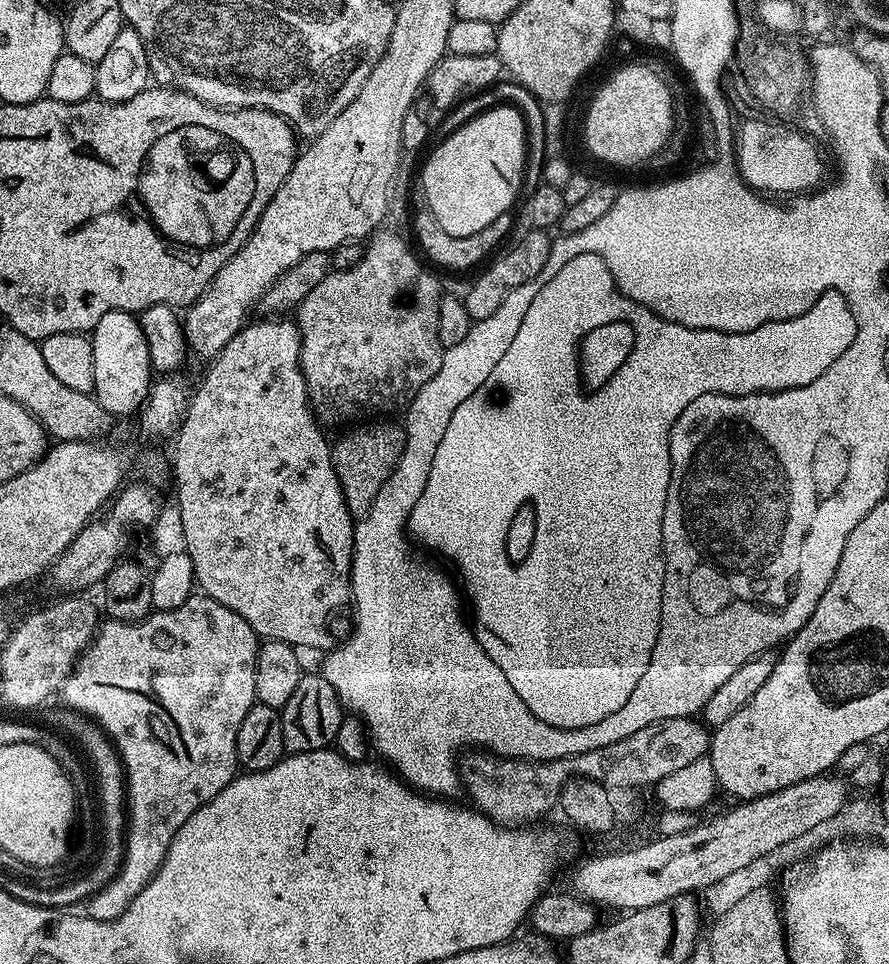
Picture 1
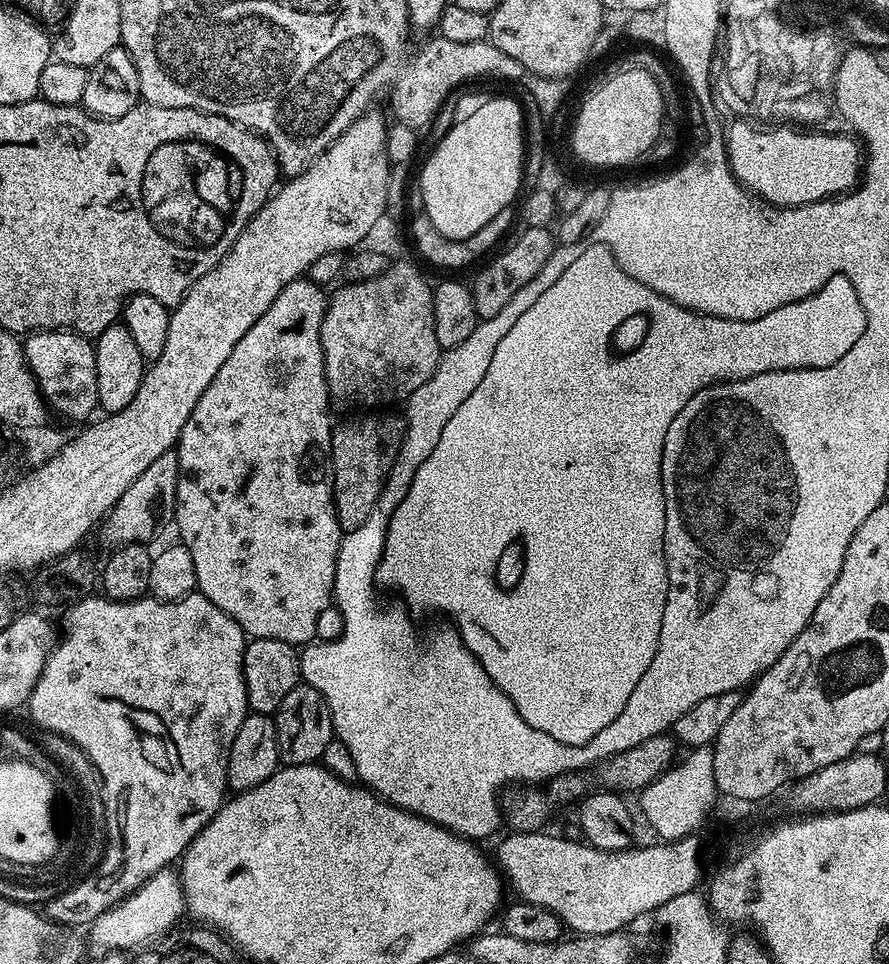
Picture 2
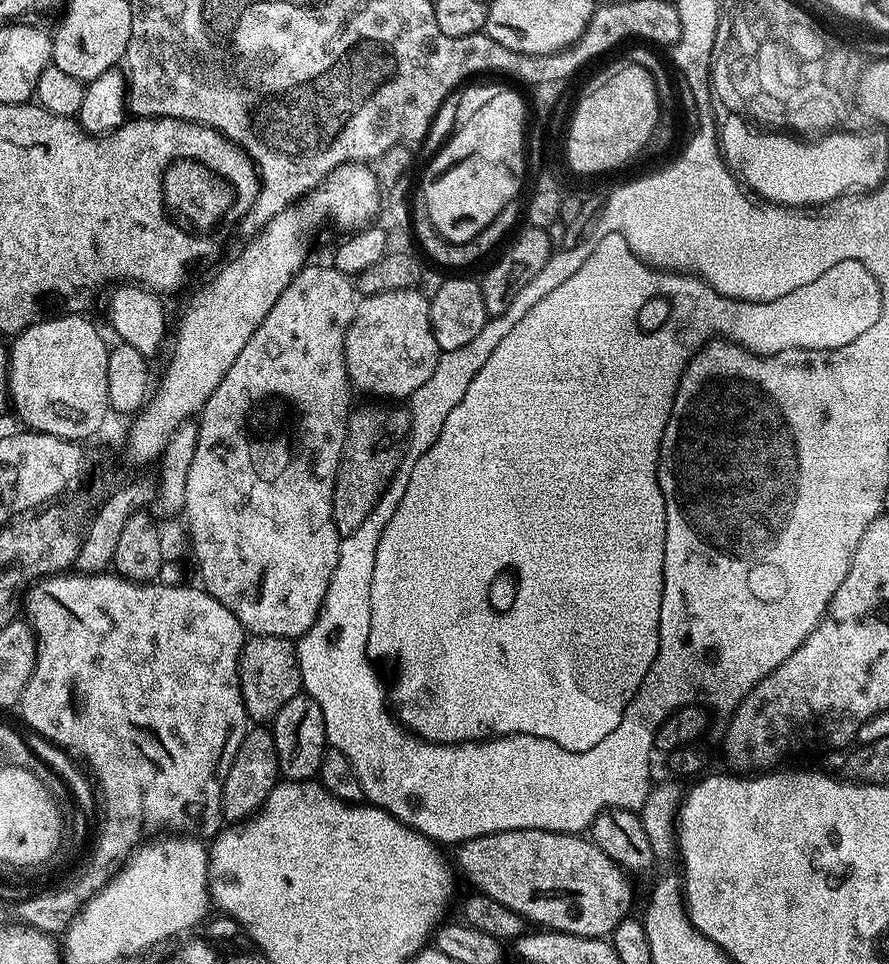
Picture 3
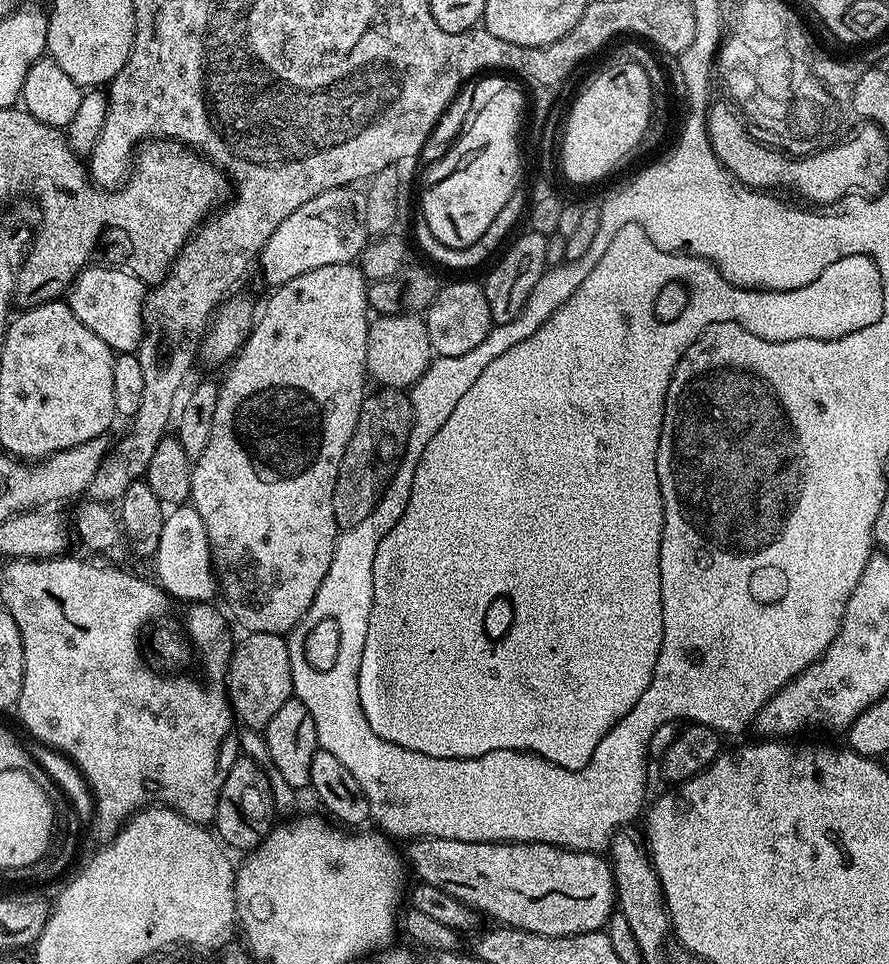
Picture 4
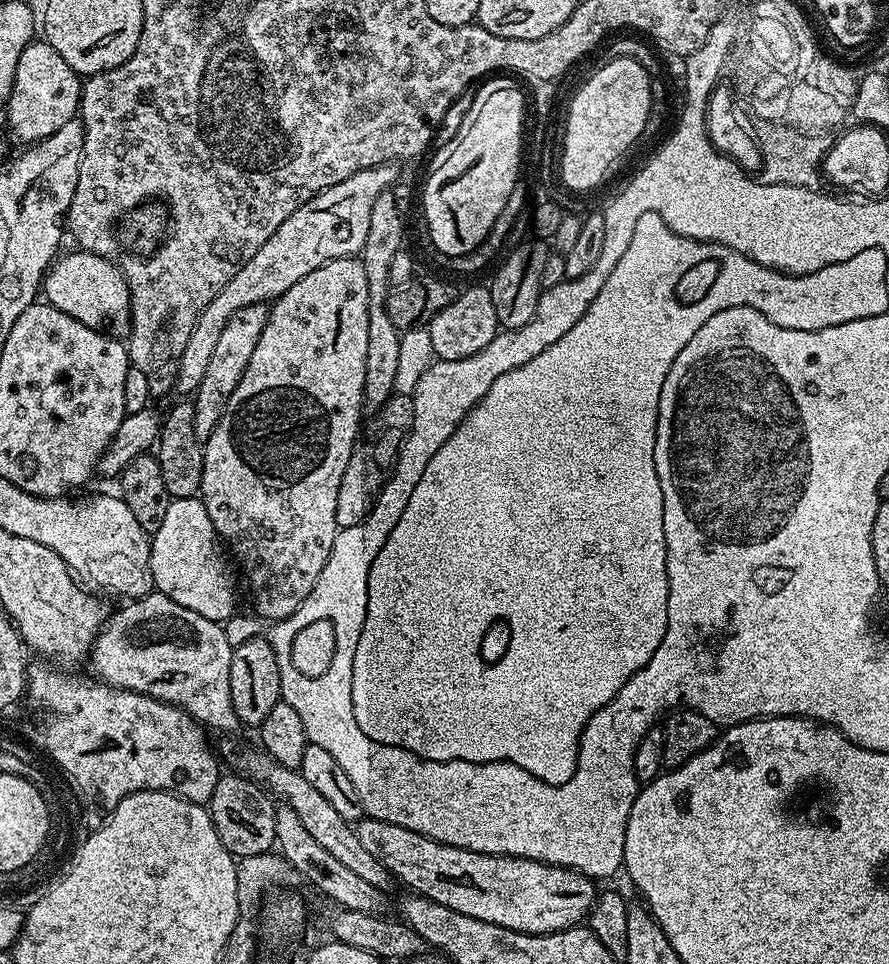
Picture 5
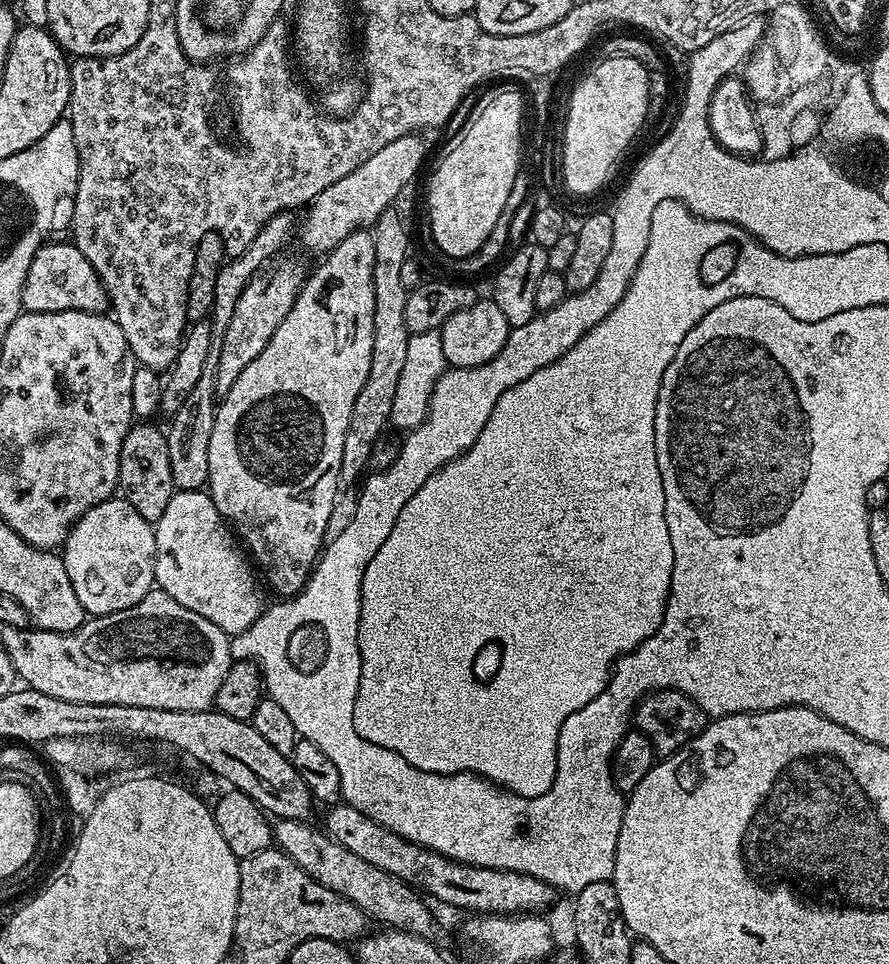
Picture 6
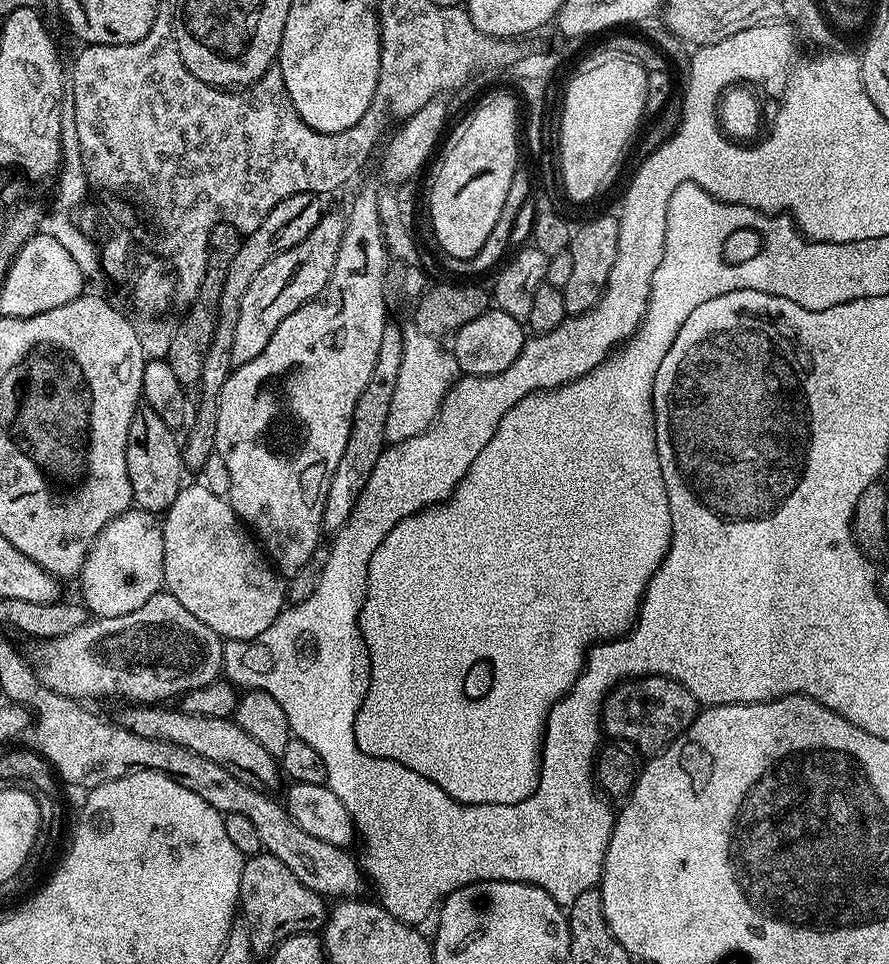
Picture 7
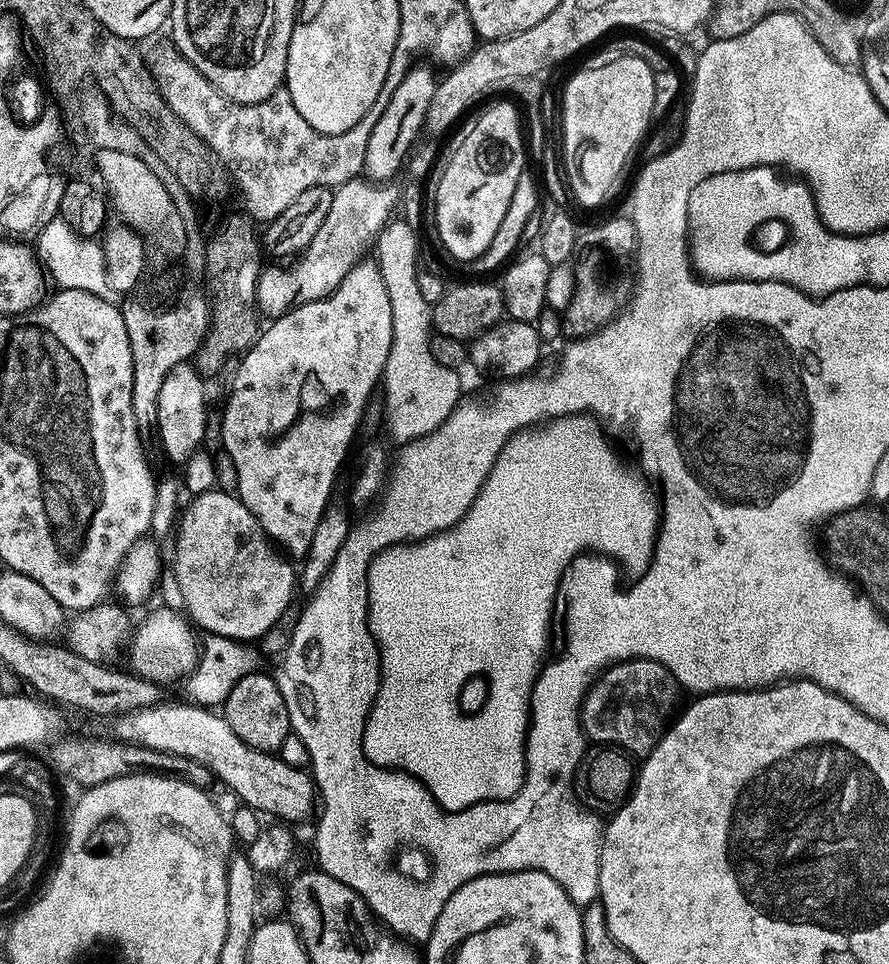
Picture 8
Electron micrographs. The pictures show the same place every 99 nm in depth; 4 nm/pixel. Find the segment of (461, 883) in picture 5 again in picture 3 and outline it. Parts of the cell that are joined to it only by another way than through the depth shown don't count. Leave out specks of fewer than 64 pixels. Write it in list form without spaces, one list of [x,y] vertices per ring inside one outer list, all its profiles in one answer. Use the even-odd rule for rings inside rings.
[[[506,830],[466,840],[455,849],[460,872],[473,884],[473,889],[494,898],[510,910],[544,930],[568,932],[571,936],[611,937],[612,931],[629,915],[632,888],[624,869],[619,868],[591,839],[571,832],[542,830]]]

